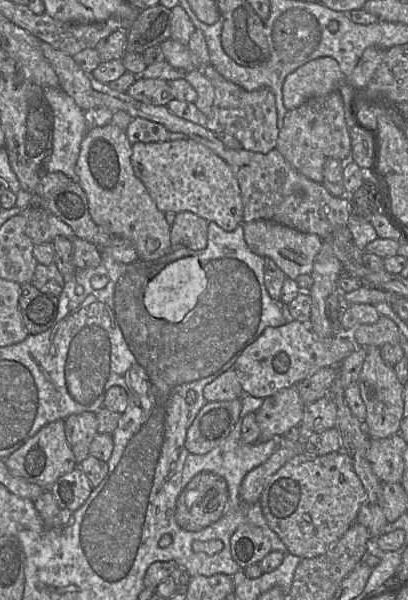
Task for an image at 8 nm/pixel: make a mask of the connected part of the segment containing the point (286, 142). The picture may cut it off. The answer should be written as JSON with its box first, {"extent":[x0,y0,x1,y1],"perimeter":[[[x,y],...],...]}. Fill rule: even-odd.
{"extent":[275,90,352,184],"perimeter":[[[336,90],[287,110],[275,148],[300,174],[320,184],[323,181],[323,167],[328,158],[343,162],[352,160],[350,132],[341,94]]]}

